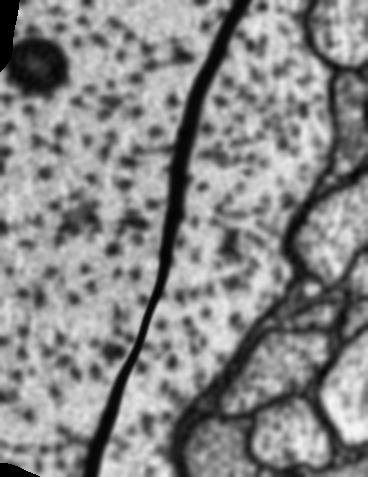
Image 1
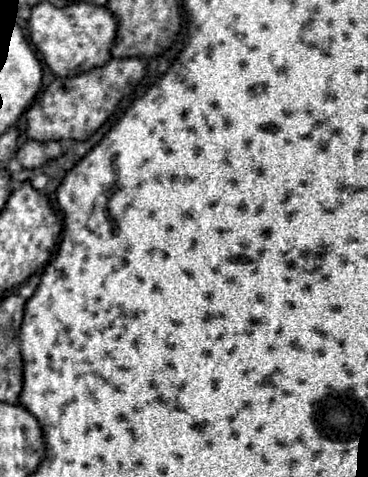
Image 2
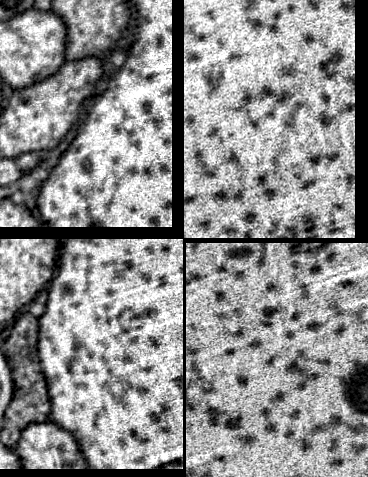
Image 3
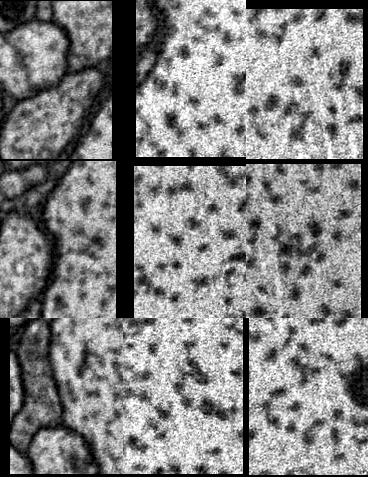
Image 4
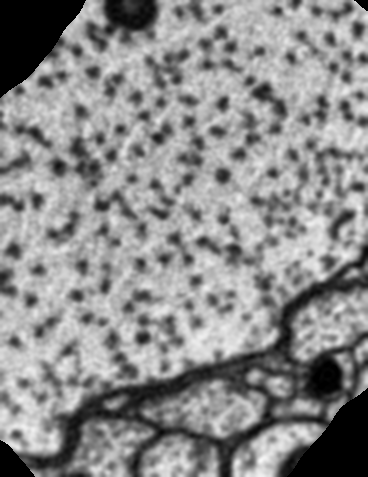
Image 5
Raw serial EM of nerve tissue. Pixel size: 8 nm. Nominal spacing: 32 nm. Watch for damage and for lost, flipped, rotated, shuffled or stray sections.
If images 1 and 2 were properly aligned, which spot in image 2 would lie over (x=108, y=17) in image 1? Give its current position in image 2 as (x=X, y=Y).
(x=270, y=464)

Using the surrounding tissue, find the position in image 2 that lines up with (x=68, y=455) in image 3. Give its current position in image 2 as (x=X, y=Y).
(x=30, y=439)

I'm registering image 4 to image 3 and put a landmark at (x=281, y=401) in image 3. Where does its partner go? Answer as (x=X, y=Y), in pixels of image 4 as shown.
(x=283, y=394)

